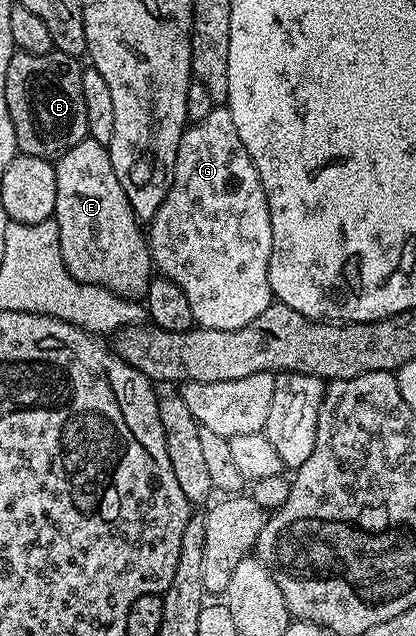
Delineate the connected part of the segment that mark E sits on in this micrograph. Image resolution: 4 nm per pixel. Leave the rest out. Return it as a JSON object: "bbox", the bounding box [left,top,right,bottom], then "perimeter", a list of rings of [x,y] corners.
{"bbox":[54,138,154,300],"perimeter":[[[86,138],[71,150],[67,150],[56,161],[55,167],[59,177],[59,186],[55,190],[54,217],[59,226],[59,246],[67,270],[79,282],[98,284],[128,300],[144,297],[149,288],[151,273],[154,271],[149,254],[149,242],[143,231],[142,221],[131,210],[119,178],[115,178],[115,166],[111,166],[109,149],[104,144]]]}

